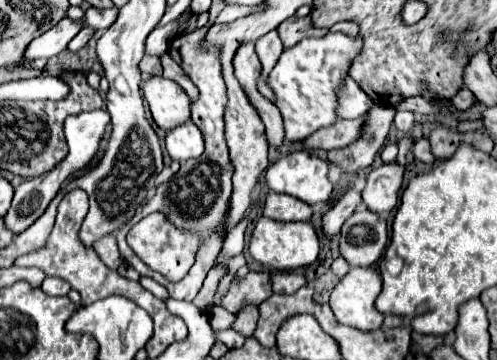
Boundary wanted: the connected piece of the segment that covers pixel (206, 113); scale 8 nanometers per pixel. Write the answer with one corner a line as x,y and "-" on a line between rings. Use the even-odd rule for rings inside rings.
203,26
199,30
187,32
187,34
179,34
171,48
169,54
181,64
181,68
187,72
187,76
191,78
191,82
197,86
199,90
199,98
191,104
191,118
195,122
195,126
201,130
203,140
205,140
205,152
201,154
201,158
197,160
187,160
179,172
165,184
157,186
155,196
141,206
141,210
117,232
117,242
119,242
119,252
123,256
123,260
127,264
131,264
141,276
149,276
153,280
157,280
161,286
165,286
171,294
171,298
175,300
193,300
197,296
197,292
201,290
201,284
207,276
207,272
213,266
213,260
217,258
221,246
223,246
223,236
225,236
225,226
223,226
223,218
225,218
225,206
229,204
229,196
231,196
231,176
233,176
233,166
229,160
229,152
227,152
227,144
223,138
223,110
225,110
225,84
221,78
221,68
219,68
219,58
213,52
205,52
199,48
199,40
207,34
209,26
-
161,210
165,212
173,224
179,224
179,228
187,228
193,232
201,232
205,236
205,244
201,248
201,252
197,254
197,260
193,264
193,268
189,270
189,274
179,280
179,282
169,282
165,276
153,272
145,262
141,262
133,250
129,248
125,236
131,230
131,226
135,226
141,218
145,218
147,214

